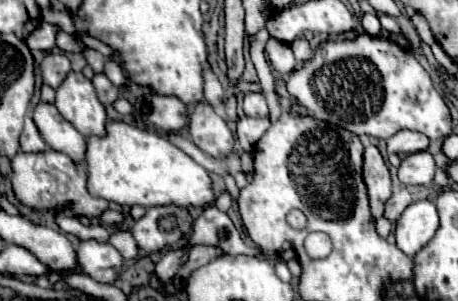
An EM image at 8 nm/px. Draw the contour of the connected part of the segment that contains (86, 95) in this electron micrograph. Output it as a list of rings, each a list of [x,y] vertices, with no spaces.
[[[71,71],[57,89],[57,111],[83,135],[103,137],[107,125],[105,105],[99,101],[93,83],[83,75]]]

